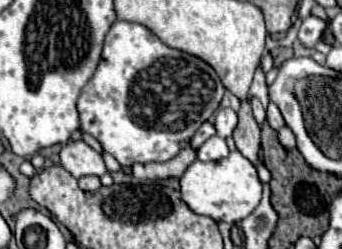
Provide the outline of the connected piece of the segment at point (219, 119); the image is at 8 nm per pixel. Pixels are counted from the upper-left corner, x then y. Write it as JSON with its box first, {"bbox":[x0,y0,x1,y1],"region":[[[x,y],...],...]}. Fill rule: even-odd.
{"bbox":[214,108,238,138],"region":[[[220,108],[216,118],[214,118],[214,126],[216,126],[216,134],[220,138],[230,138],[236,130],[236,122],[238,122],[238,114],[230,108]]]}

